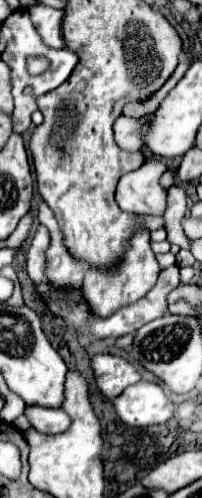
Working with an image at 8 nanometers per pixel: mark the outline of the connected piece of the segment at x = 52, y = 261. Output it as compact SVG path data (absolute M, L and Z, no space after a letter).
M42 200L38 202L38 220L50 232L50 246L46 250L46 270L44 270L48 284L54 288L80 288L86 268L80 266L80 262L76 262L68 254L68 250L64 250L58 222L52 210Z

